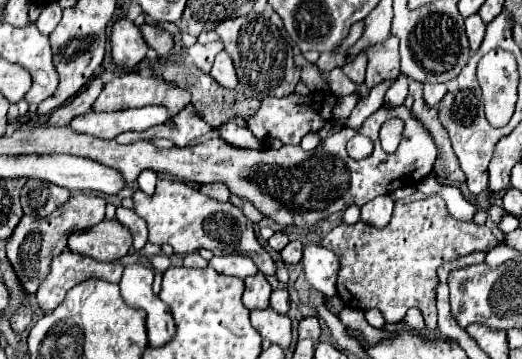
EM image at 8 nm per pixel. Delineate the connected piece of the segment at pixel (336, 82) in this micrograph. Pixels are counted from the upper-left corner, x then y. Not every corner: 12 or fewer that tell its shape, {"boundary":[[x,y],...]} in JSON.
{"boundary":[[338,67],[330,71],[327,83],[338,97],[358,91],[368,96],[365,84],[356,85]]}

